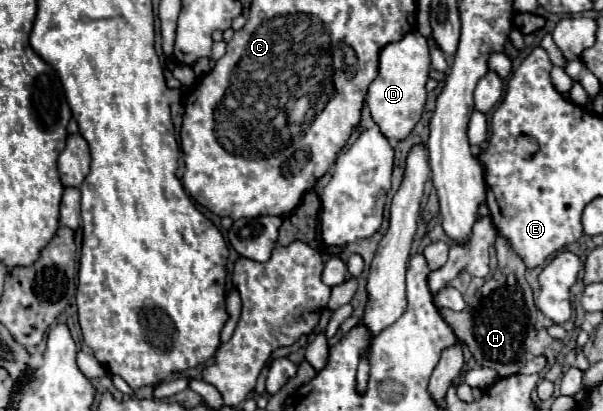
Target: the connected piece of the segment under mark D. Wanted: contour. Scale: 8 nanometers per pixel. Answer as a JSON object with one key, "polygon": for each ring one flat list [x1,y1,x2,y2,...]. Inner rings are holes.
{"polygon":[[419,31,407,33,401,41,389,43,379,53,379,73,369,85,367,105,371,109,373,121,379,125,387,139,405,139,413,127,419,123,425,107,425,83,431,69,431,49,427,37]]}

